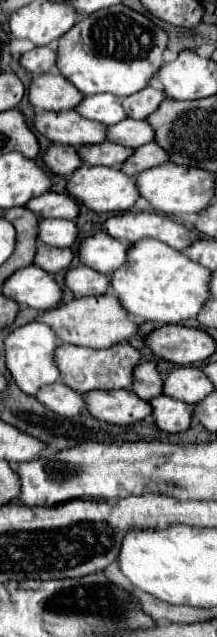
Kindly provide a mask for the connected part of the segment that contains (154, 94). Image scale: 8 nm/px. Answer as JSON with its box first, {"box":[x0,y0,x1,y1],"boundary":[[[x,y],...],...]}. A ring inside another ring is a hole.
{"box":[122,78,166,119],"boundary":[[[152,78],[146,89],[124,97],[122,107],[126,107],[126,115],[132,119],[146,119],[150,113],[158,109],[158,105],[166,99],[161,83],[157,83],[156,78]]]}

